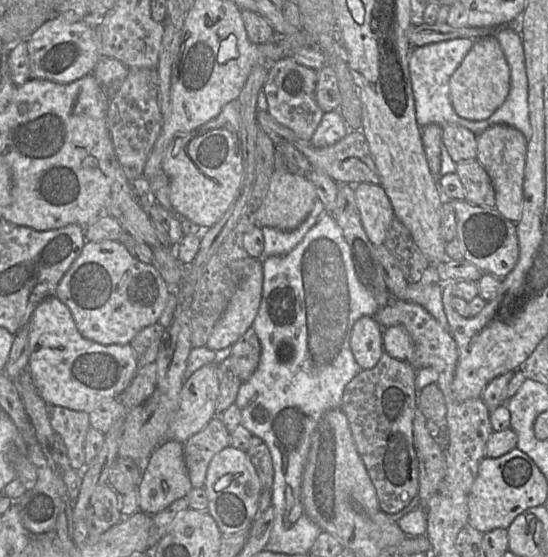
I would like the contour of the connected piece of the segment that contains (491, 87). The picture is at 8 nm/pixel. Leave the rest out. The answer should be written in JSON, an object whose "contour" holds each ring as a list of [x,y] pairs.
{"contour":[[[495,35],[475,40],[463,61],[450,77],[449,96],[456,114],[470,121],[489,118],[505,101],[510,91],[510,69]]]}

